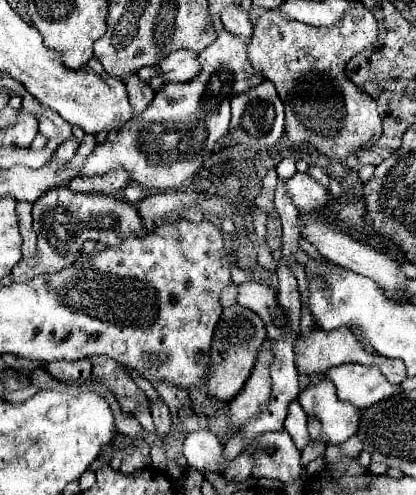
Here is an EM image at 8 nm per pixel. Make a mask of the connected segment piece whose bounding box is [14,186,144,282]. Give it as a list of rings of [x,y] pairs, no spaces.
[[[60,186],[56,190],[48,190],[48,194],[42,194],[34,202],[32,218],[34,232],[38,236],[38,246],[34,258],[30,258],[26,264],[16,266],[16,282],[30,280],[40,274],[58,272],[64,266],[72,266],[76,256],[82,252],[82,244],[86,240],[114,246],[116,242],[140,234],[144,230],[142,218],[138,216],[136,208],[128,202],[120,202],[112,196],[102,194],[72,194],[68,186]]]

